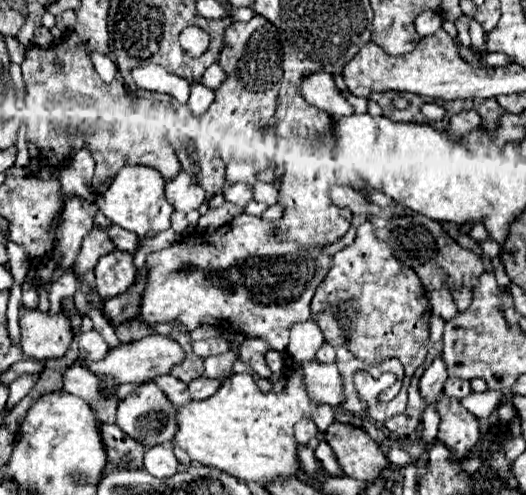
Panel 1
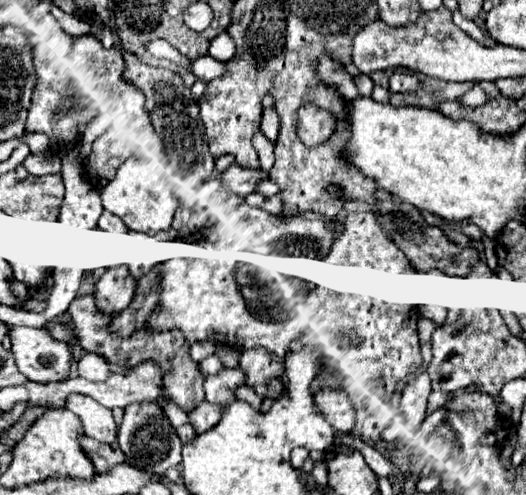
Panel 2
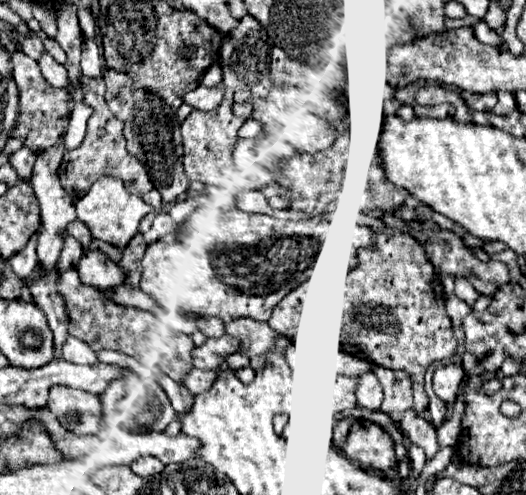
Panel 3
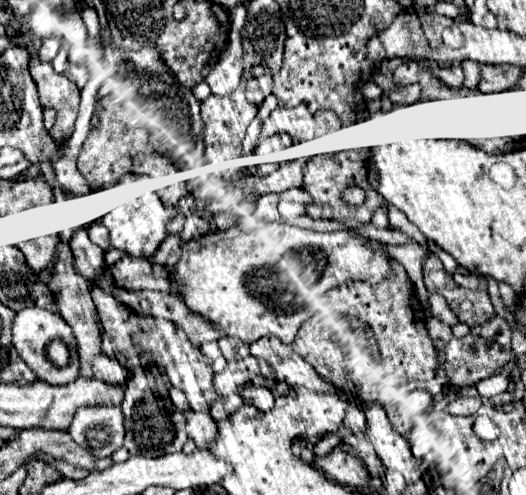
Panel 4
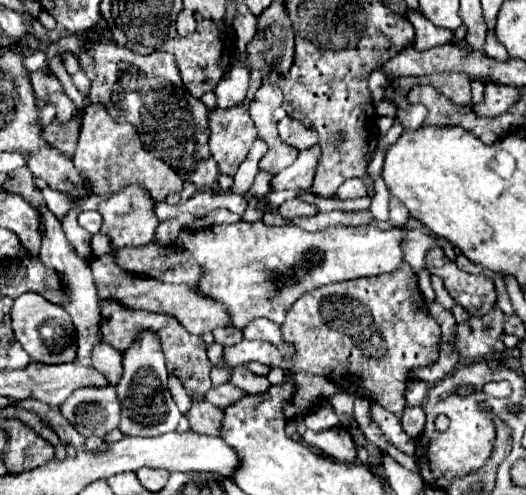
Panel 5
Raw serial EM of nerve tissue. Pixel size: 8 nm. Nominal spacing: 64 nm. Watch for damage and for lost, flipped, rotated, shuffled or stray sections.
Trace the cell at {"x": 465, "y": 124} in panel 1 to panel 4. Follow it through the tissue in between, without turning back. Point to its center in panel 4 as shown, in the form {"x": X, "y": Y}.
{"x": 473, "y": 73}

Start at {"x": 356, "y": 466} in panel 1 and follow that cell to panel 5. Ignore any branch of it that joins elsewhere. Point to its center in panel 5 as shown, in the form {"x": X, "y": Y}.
{"x": 337, "y": 443}

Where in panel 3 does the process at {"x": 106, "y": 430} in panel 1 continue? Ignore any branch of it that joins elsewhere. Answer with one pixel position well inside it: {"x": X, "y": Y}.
{"x": 72, "y": 445}

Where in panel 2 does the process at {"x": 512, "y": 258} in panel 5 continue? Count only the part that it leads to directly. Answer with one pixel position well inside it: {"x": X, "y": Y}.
{"x": 446, "y": 168}

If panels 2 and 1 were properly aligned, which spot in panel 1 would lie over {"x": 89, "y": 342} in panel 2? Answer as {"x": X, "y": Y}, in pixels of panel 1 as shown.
{"x": 92, "y": 316}

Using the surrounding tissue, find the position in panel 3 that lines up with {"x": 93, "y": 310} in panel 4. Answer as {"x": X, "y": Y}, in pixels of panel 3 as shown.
{"x": 70, "y": 301}

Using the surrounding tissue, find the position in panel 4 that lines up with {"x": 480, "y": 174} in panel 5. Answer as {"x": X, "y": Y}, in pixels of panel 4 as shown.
{"x": 480, "y": 187}

